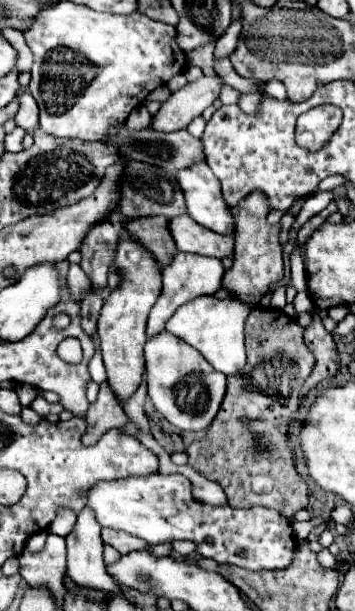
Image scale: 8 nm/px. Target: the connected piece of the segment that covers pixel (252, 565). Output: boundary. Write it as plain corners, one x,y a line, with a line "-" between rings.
157,473
151,477
99,483
99,487
93,489
95,491
89,491
87,505
93,507
99,525
127,531
145,539
149,545
187,539
197,543
197,555
247,571
287,569
297,551
293,529
279,511
267,507
233,509
229,505
197,501
191,493
191,481
183,475

